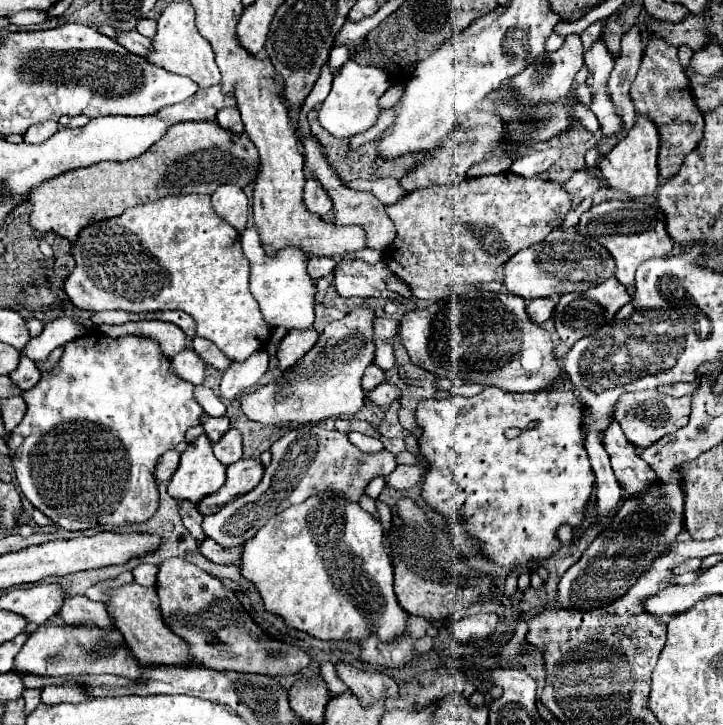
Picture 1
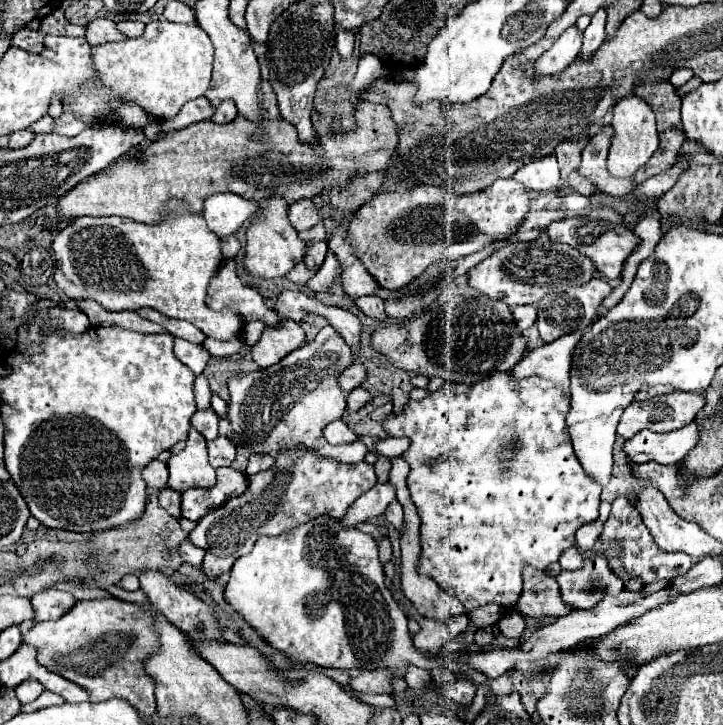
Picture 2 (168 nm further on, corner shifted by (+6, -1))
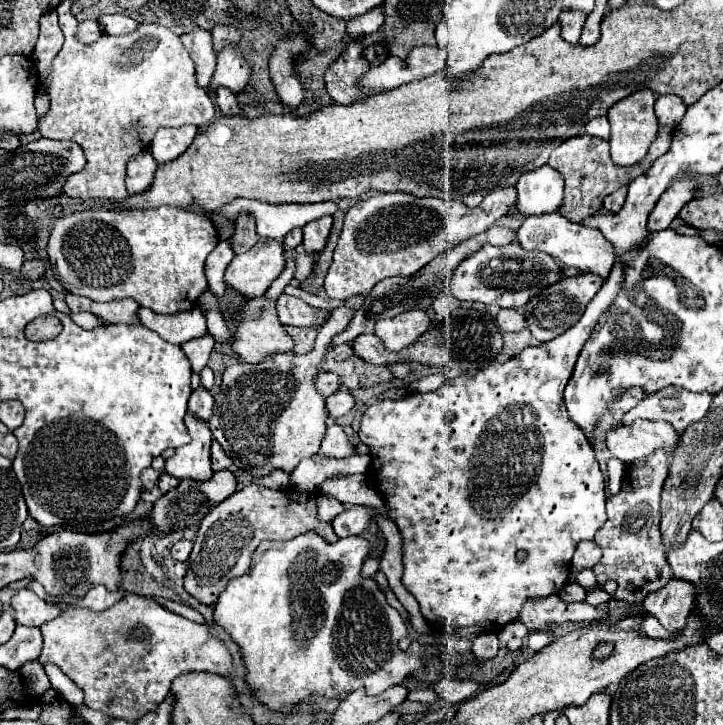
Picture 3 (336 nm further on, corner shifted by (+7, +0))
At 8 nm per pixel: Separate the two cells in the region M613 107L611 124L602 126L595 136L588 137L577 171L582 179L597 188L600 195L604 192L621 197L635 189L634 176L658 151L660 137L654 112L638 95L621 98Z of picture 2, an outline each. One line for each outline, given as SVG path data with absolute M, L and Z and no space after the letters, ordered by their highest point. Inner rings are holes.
M638 95L621 98L613 106L611 119L614 137L607 156L607 169L611 176L621 179L634 179L636 172L642 169L658 151L660 137L654 112Z
M612 123L602 126L600 132L597 132L595 136L588 137L588 143L581 152L581 162L577 168L577 171L578 175L582 179L589 181L590 184L594 185L595 188L597 188L600 195L604 192L605 194L610 194L614 197L621 197L633 191L633 189L635 189L635 183L633 179L616 178L615 176L611 176L608 172L607 156L613 137L614 132Z

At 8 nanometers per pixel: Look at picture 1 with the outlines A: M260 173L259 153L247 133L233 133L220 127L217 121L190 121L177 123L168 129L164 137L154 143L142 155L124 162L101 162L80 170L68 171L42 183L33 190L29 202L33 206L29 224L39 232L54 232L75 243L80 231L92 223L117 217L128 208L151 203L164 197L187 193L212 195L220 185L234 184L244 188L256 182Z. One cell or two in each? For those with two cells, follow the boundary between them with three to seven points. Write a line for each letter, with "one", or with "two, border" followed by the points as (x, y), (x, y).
A: one

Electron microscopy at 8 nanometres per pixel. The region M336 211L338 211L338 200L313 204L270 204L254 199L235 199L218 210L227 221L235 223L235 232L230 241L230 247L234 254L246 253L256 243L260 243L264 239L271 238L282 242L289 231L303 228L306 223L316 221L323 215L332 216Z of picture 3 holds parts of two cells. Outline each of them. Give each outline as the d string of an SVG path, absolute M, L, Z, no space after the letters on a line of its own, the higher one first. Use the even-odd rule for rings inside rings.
M235 199L223 205L223 207L218 210L218 212L230 222L237 220L237 217L242 213L249 214L249 216L254 218L254 222L256 222L257 234L259 234L261 238L271 238L279 242L282 242L282 239L285 235L289 234L289 231L296 228L303 228L306 223L316 221L323 215L332 216L336 211L338 211L338 200L313 204L270 204L254 199Z
M240 214L234 223L235 232L231 236L230 241L230 247L234 254L246 253L256 243L264 241L264 238L257 234L256 222L254 222L254 218L249 216L249 214Z

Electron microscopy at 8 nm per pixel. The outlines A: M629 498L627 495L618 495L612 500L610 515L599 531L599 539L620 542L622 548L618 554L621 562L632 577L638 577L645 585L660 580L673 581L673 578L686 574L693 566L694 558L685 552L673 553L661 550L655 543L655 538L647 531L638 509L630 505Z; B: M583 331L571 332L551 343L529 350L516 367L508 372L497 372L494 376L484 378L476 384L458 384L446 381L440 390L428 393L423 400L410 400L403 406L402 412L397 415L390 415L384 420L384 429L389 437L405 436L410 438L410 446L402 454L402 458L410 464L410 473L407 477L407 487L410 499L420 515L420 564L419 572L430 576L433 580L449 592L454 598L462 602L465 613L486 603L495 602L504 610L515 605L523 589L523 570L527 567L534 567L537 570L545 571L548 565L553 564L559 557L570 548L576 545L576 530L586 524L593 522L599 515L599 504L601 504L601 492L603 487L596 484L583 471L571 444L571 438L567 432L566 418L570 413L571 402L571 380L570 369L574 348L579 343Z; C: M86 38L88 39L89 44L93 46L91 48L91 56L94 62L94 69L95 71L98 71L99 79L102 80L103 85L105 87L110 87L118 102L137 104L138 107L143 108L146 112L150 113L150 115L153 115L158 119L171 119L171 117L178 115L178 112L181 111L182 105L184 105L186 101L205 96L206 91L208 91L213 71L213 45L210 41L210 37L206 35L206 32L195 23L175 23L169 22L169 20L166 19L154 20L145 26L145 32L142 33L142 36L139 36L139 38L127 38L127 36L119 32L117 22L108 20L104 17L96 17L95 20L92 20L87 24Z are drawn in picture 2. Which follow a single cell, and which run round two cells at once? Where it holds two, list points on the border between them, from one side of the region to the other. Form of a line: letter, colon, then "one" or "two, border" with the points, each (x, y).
A: one
B: one
C: two, border (127, 38), (118, 41), (107, 41), (105, 43), (100, 42), (93, 47)

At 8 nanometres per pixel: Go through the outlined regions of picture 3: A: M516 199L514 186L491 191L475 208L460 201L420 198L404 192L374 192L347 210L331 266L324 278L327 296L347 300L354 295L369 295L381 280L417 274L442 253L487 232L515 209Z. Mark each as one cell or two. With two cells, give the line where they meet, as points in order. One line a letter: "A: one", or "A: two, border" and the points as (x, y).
A: one

